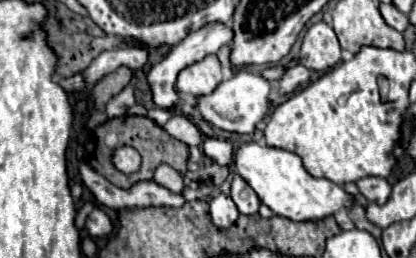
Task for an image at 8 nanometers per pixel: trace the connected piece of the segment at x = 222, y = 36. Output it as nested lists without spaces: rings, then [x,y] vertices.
[[[204,25],[202,29],[198,29],[198,33],[190,33],[190,37],[186,37],[178,45],[174,45],[174,49],[160,63],[156,63],[148,73],[148,83],[150,83],[152,95],[154,95],[154,103],[162,109],[178,107],[182,103],[182,99],[180,99],[180,95],[176,93],[176,87],[174,87],[178,73],[184,67],[188,67],[196,61],[202,61],[206,55],[216,53],[222,45],[230,43],[230,37],[234,37],[234,33],[230,33],[230,25]]]

